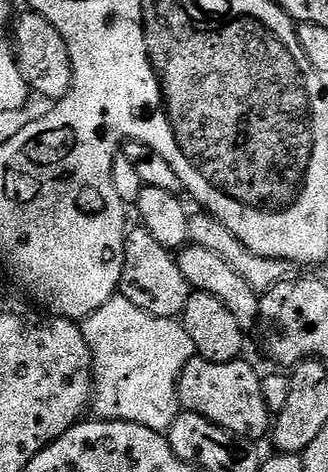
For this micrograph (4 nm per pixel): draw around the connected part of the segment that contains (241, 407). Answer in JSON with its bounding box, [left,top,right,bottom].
[176,355,270,439]

